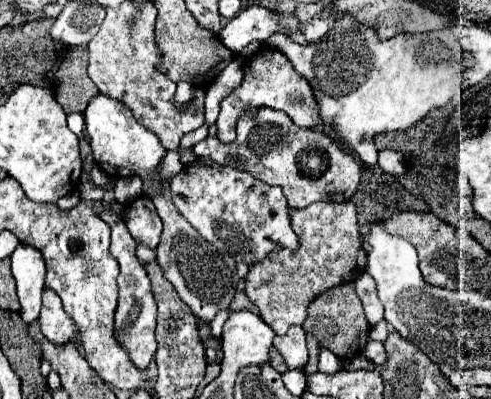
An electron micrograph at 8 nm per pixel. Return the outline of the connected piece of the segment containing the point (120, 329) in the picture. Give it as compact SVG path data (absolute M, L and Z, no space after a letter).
M103 212L101 218L111 226L111 254L117 258L117 262L121 266L121 274L117 278L119 304L115 310L115 338L127 350L133 366L137 370L145 370L149 366L149 362L153 360L155 350L157 350L157 340L155 340L157 306L155 306L155 300L151 294L151 282L149 282L145 268L139 264L139 260L135 256L137 242L127 232L123 218L115 216L111 212Z

